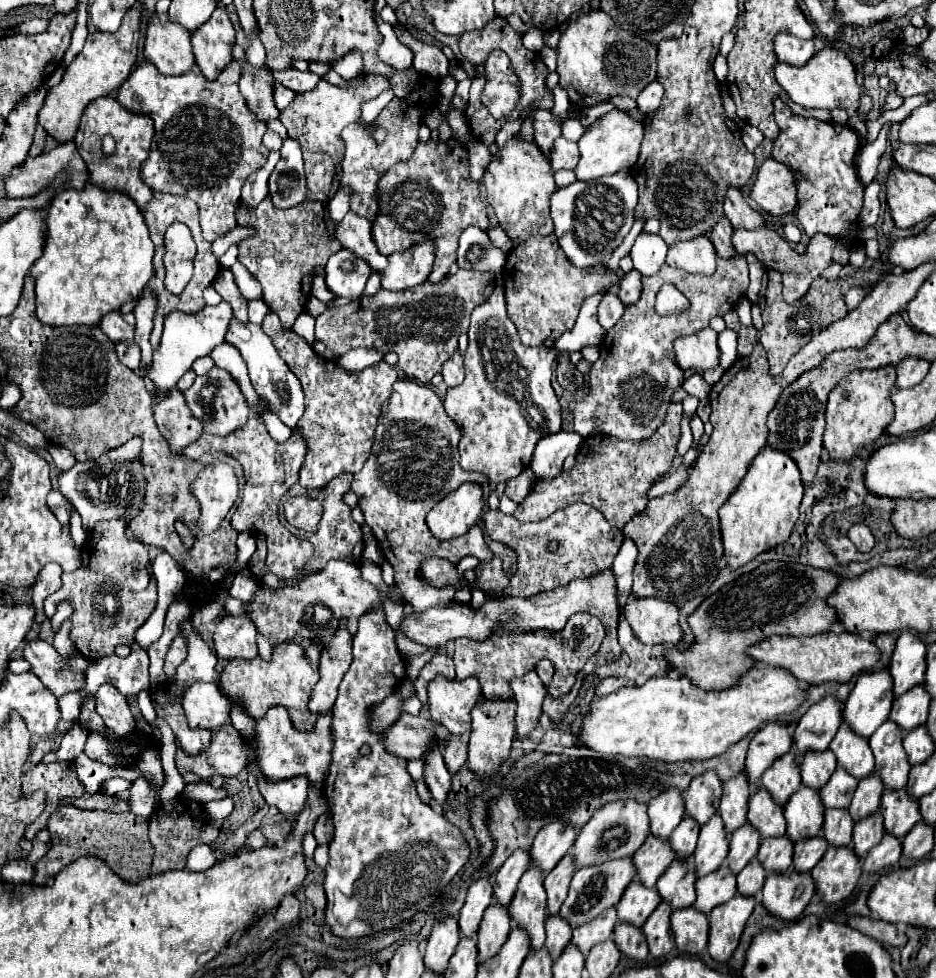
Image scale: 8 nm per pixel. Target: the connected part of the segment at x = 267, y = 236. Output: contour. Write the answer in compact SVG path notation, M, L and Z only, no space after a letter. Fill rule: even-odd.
M266 197L254 211L246 207L236 209L238 225L254 225L258 233L240 241L240 255L238 261L254 275L254 279L262 285L264 303L274 311L284 329L292 329L294 319L304 311L314 267L324 267L330 253L342 249L336 239L336 225L328 217L326 203L320 201L306 201L290 209L276 209Z

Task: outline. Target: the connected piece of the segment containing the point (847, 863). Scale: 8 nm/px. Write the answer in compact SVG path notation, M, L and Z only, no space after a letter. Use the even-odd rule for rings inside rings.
M850 847L840 849L828 849L824 857L818 861L818 865L812 869L812 877L816 883L816 893L822 897L822 903L832 905L848 899L848 895L854 891L858 877L860 877L860 859L854 855Z

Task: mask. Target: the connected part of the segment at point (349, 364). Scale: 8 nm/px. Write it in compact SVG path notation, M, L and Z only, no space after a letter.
M358 347L358 349L348 351L346 355L338 357L336 363L338 363L338 367L342 367L342 369L346 369L350 373L358 373L358 371L362 371L362 369L366 369L366 367L382 361L382 357L384 357L384 353L380 353L380 351Z

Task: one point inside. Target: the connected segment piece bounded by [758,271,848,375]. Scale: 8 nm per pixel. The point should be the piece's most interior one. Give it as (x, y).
(787, 328)

